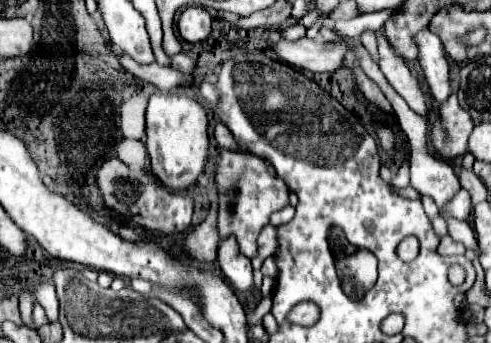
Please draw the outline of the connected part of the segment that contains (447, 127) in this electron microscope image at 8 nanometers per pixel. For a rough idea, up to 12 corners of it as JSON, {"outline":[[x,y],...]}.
{"outline":[[458,89],[440,103],[430,141],[442,159],[468,153],[472,117],[458,107]]}

